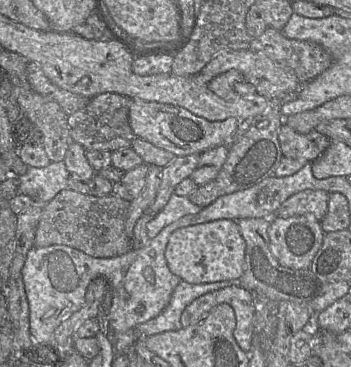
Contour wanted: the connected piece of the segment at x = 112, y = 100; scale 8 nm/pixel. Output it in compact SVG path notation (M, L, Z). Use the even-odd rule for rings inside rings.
M103 93L94 96L82 109L67 116L70 137L86 151L104 150L113 152L131 148L137 138L129 124L129 108L131 99L116 93Z

